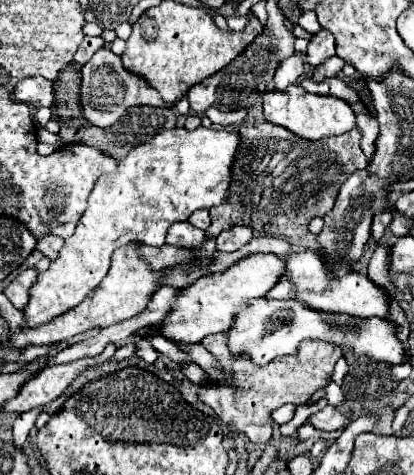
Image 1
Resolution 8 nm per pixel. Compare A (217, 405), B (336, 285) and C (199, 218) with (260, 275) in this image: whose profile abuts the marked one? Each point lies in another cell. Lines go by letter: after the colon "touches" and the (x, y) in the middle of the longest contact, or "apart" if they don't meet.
A: touches (217, 332)
B: touches (278, 277)
C: apart

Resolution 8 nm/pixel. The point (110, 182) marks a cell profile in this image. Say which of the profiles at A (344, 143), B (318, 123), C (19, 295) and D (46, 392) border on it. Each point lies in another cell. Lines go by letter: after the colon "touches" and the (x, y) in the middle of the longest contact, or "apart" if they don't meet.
A: touches (233, 161)
B: apart
C: touches (30, 291)
D: apart

